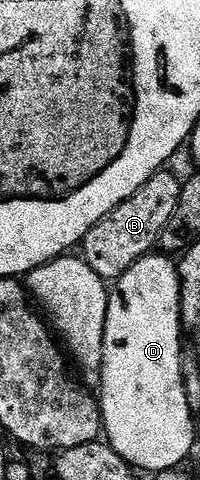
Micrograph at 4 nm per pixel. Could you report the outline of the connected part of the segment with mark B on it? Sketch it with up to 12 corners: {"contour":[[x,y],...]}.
{"contour":[[159,170],[88,230],[81,259],[116,282],[155,251],[179,177]]}

